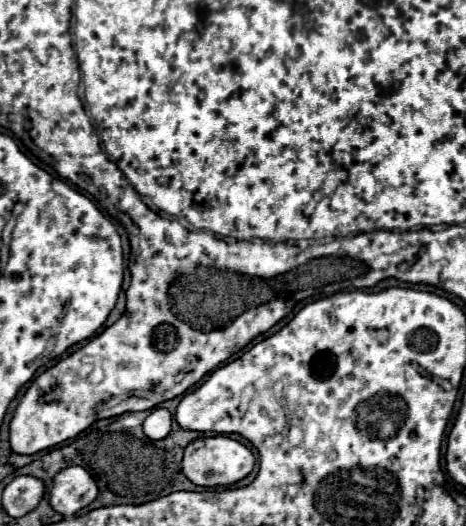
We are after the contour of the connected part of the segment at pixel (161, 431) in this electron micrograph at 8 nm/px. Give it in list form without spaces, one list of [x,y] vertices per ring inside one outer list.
[[[155,408],[151,410],[151,414],[145,418],[143,422],[143,432],[145,436],[149,436],[151,440],[161,440],[169,434],[171,430],[171,412],[165,410],[165,408]]]

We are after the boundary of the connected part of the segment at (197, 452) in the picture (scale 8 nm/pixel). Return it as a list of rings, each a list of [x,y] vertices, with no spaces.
[[[205,436],[193,440],[183,454],[181,470],[183,474],[197,486],[211,488],[211,486],[231,486],[245,478],[255,466],[255,456],[253,452],[243,446],[241,442],[229,438],[229,436]]]

